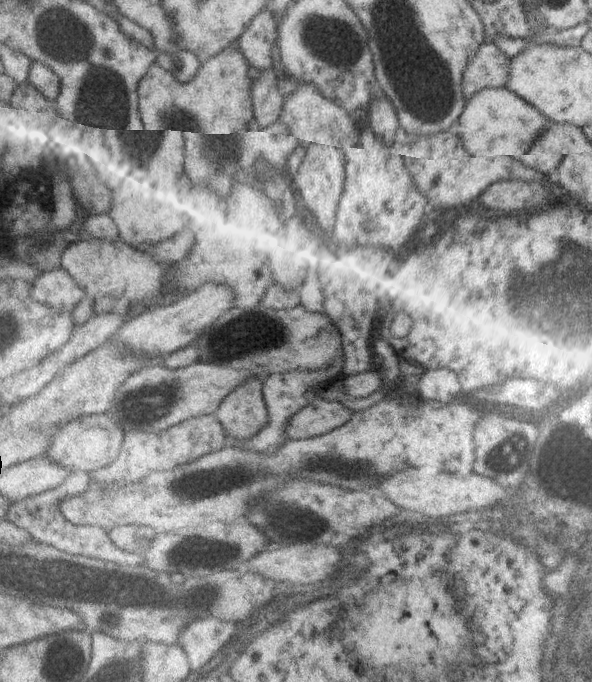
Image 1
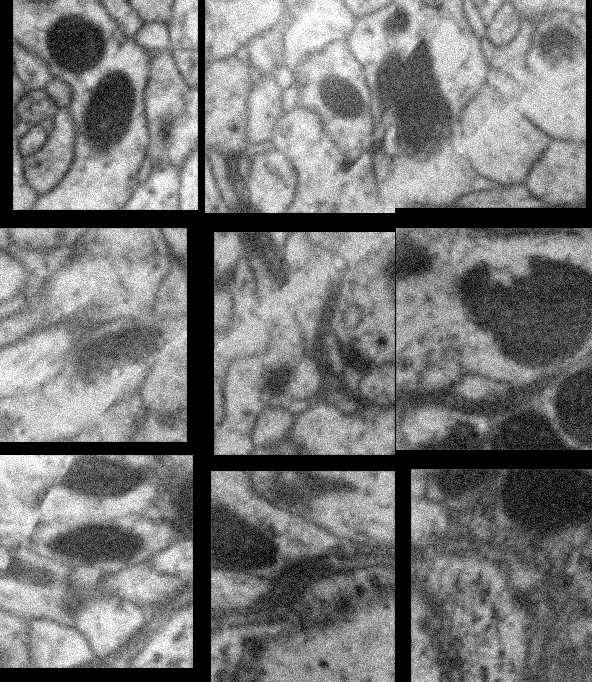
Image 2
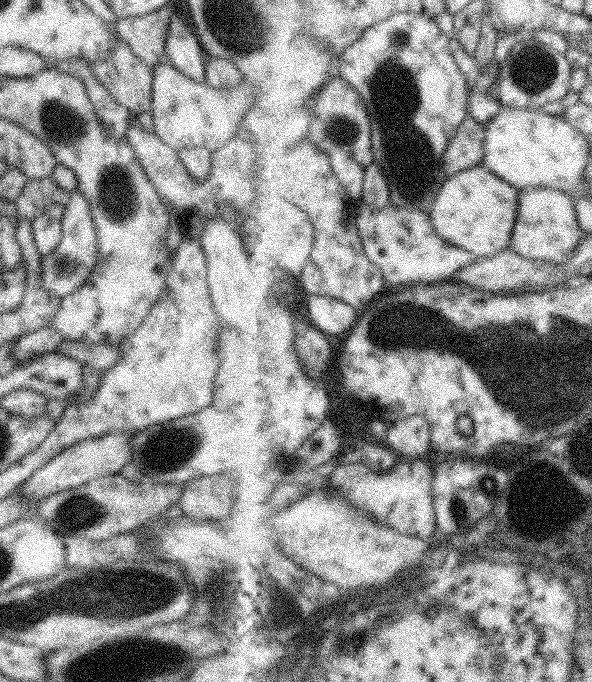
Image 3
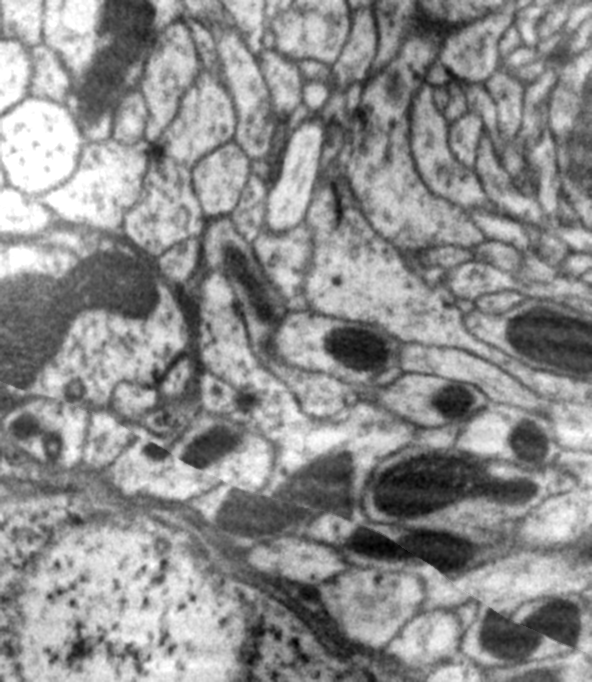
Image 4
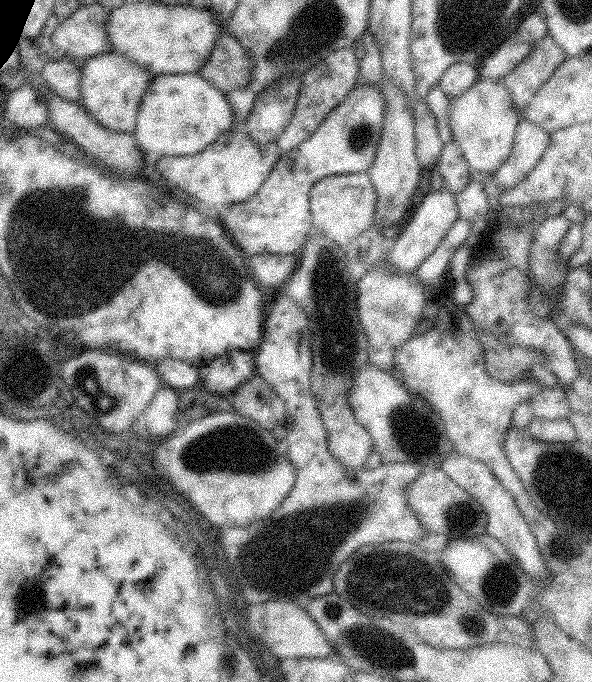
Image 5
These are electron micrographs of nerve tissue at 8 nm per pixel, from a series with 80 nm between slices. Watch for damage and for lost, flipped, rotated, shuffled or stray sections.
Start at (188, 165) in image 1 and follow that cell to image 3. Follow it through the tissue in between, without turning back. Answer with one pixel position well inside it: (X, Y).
(233, 183)

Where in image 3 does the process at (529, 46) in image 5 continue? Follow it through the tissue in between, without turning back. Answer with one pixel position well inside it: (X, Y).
(185, 51)

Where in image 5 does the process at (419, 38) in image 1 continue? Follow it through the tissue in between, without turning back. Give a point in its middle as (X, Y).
(297, 12)

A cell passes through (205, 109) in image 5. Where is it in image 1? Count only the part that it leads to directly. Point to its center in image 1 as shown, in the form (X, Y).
(502, 128)

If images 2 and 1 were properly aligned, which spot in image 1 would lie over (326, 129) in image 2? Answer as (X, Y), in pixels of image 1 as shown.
(325, 79)

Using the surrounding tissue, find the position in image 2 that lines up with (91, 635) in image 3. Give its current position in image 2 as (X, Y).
(55, 505)

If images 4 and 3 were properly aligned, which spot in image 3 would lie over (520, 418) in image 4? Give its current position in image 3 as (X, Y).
(3, 530)

